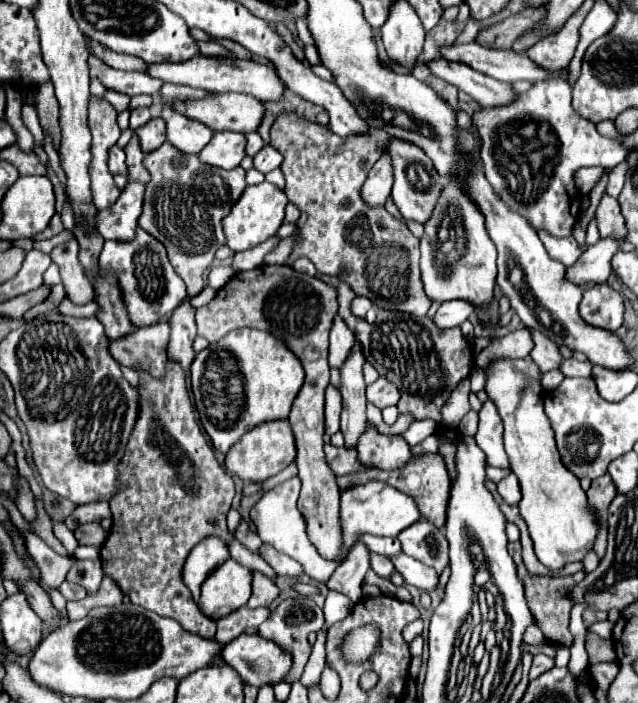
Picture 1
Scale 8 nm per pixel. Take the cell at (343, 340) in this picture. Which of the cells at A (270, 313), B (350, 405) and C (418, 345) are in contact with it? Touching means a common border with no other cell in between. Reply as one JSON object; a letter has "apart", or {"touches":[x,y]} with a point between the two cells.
{"A":{"touches":[332,322]},"B":{"touches":[348,354]},"C":{"touches":[346,324]}}

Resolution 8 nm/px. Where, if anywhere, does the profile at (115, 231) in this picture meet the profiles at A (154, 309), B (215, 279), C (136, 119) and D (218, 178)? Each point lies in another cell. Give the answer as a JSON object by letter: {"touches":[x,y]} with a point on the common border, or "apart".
{"A":{"touches":[124,240]},"B":"apart","C":"apart","D":{"touches":[142,204]}}

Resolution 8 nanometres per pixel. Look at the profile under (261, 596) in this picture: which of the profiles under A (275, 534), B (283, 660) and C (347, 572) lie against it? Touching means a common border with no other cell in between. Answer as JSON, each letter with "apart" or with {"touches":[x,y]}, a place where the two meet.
{"A":"apart","B":"apart","C":"apart"}

